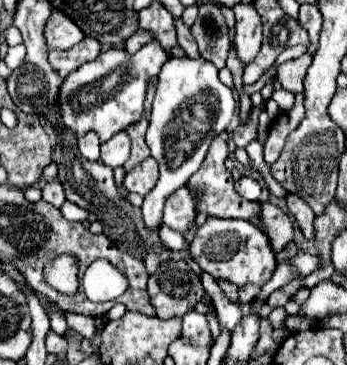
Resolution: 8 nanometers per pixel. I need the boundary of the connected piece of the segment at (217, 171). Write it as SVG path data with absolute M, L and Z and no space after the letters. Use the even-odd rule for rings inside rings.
M220 133L210 149L208 155L202 163L202 167L198 169L198 173L194 173L188 181L188 187L192 189L192 197L196 199L196 211L206 213L206 215L214 215L214 217L226 217L226 219L244 219L250 221L252 225L260 227L266 233L266 227L260 221L260 203L252 203L246 201L242 197L238 197L238 193L234 193L234 179L230 175L230 171L224 167L224 161L228 157L228 133ZM194 189L198 193L194 193Z

